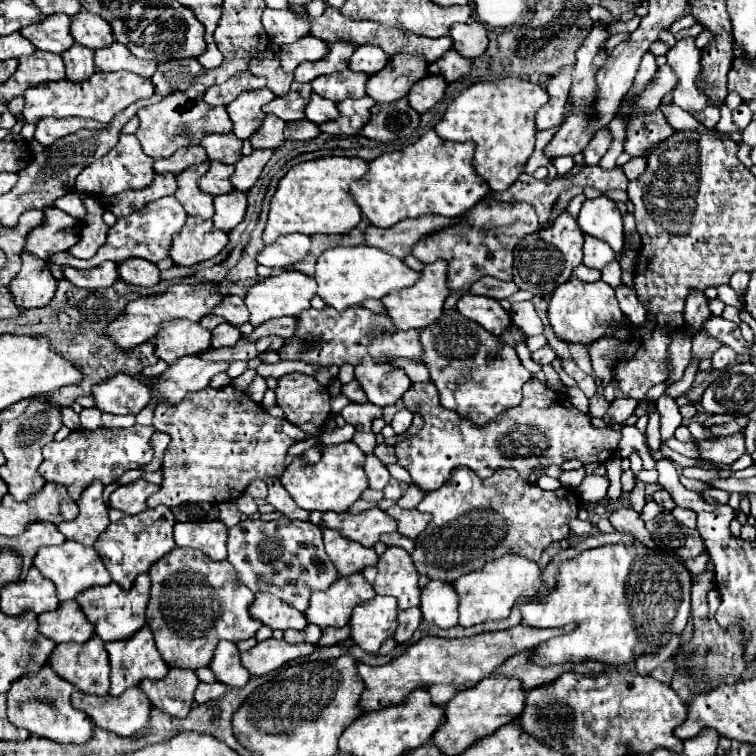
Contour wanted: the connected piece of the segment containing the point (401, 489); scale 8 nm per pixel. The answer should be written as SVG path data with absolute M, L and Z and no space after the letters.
M391 479L389 483L387 483L387 487L383 489L383 493L385 493L385 499L391 499L391 501L397 501L405 491L407 491L407 483L401 483L401 481L397 481L397 479Z

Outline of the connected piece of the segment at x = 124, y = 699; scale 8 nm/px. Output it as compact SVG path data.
M139 687L127 689L119 697L95 697L83 691L73 691L71 703L85 711L97 727L121 737L129 737L145 729L149 723L151 701L147 701L147 695Z

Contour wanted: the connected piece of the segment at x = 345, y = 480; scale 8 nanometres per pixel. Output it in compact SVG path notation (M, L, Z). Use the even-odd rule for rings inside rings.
M339 443L339 445L327 445L323 449L323 457L319 463L307 463L303 455L293 457L291 465L285 469L281 477L281 485L287 489L287 493L293 497L293 501L307 511L347 511L349 505L353 505L359 495L367 489L367 475L363 471L363 461L367 455L353 443Z

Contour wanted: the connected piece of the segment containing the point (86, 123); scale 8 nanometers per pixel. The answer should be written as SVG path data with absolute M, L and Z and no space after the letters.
M65 117L65 119L41 119L35 127L35 139L45 147L57 141L59 137L77 133L79 129L109 129L109 125L103 125L99 121L89 121L89 119L79 119L79 117Z

